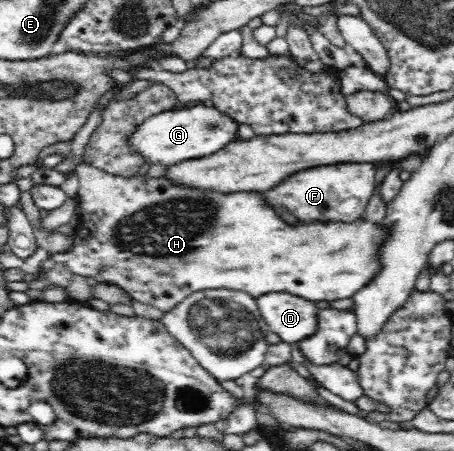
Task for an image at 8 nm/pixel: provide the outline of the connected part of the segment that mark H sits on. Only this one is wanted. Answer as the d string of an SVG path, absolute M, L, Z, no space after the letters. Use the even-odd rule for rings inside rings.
M79 163L74 170L79 177L79 190L77 201L80 202L83 213L81 217L81 230L79 235L73 237L73 246L65 254L56 254L52 256L51 262L61 262L65 264L73 274L79 276L94 278L99 283L119 286L128 295L137 302L151 305L164 313L169 312L178 304L185 300L191 292L199 290L215 290L215 288L231 288L231 290L241 290L251 296L261 296L267 292L289 292L309 301L332 301L343 300L343 298L352 298L358 290L361 290L379 270L377 263L377 250L385 242L390 234L389 229L381 229L372 224L371 221L363 222L362 219L351 224L299 224L299 226L289 226L285 224L271 208L265 206L265 200L259 194L247 194L246 192L237 192L237 194L219 194L219 192L209 191L201 192L197 188L179 187L179 185L170 184L165 178L141 178L112 176L95 166L88 163Z

